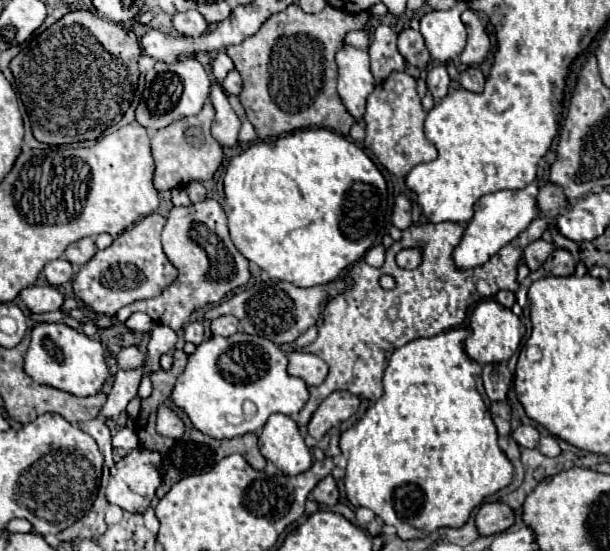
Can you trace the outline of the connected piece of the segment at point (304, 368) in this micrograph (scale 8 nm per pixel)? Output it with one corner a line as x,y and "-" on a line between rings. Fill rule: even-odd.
290,353
288,355
288,375
300,377
306,385
320,385
328,375
328,365
312,353

